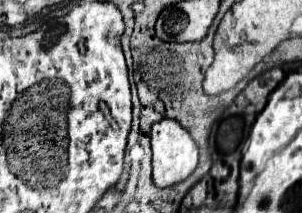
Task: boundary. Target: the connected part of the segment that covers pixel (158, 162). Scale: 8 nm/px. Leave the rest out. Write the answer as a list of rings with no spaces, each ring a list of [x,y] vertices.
[[[163,118],[151,128],[153,150],[153,182],[159,188],[175,186],[193,174],[197,168],[197,146],[189,138],[189,132],[175,120]]]

